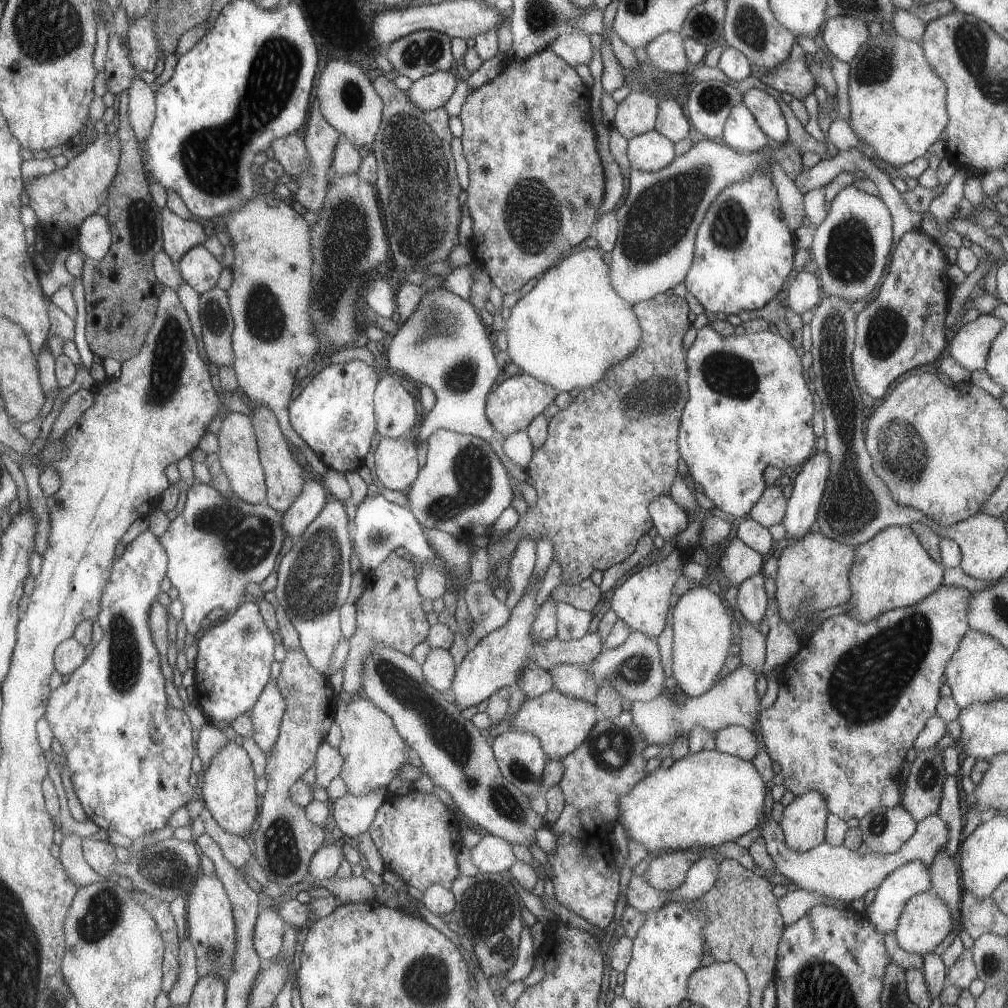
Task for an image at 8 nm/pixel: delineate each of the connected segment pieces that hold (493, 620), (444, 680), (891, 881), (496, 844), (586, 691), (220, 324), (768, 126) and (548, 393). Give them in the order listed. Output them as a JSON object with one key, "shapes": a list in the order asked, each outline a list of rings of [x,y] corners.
{"shapes":[[[[491,580],[471,582],[464,595],[470,615],[486,634],[505,626],[513,614],[506,602],[495,596],[493,584]]],[[[441,648],[431,649],[422,664],[425,680],[441,693],[450,692],[457,668],[453,654]]],[[[913,860],[899,868],[877,886],[875,896],[863,911],[877,934],[891,934],[913,894],[929,891],[929,870],[923,862]]],[[[483,833],[482,841],[470,851],[471,863],[480,873],[506,875],[517,860],[511,843],[490,833]]],[[[555,664],[547,672],[556,692],[594,704],[597,689],[591,674],[587,674],[583,665]]],[[[216,287],[200,296],[200,324],[209,358],[219,364],[215,367],[220,371],[225,366],[234,366],[236,324],[227,291]]],[[[751,88],[743,94],[742,105],[753,115],[756,124],[766,136],[778,143],[787,139],[785,118],[775,98],[763,90]]],[[[522,370],[518,375],[511,376],[495,386],[488,399],[487,415],[498,433],[499,442],[502,442],[504,438],[509,438],[513,432],[528,428],[533,418],[553,403],[555,396],[557,396],[555,388],[539,382],[531,374]]]]}

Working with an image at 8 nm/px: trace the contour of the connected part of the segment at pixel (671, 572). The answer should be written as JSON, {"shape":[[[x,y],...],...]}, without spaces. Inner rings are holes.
{"shape":[[[675,548],[669,556],[662,558],[661,562],[637,570],[621,586],[614,589],[613,596],[610,599],[610,609],[617,618],[628,624],[631,631],[638,631],[645,636],[649,636],[649,638],[655,639],[655,636],[658,636],[659,632],[663,630],[665,616],[667,616],[667,610],[669,610],[671,588],[673,588],[673,582],[681,574],[679,566],[681,566],[683,554],[683,551]]]}

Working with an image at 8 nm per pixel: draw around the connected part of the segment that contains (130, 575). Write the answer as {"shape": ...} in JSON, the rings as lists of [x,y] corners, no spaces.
{"shape":[[[149,529],[129,542],[122,556],[113,560],[111,578],[109,578],[109,584],[107,584],[103,596],[101,596],[101,614],[97,619],[103,628],[103,638],[90,649],[87,660],[71,674],[68,683],[61,683],[56,690],[52,691],[44,717],[48,721],[54,737],[61,744],[62,755],[65,759],[64,765],[67,766],[67,772],[71,776],[71,784],[73,784],[77,800],[79,800],[86,817],[103,831],[114,830],[117,834],[120,833],[132,839],[134,846],[139,845],[141,838],[145,834],[148,835],[148,833],[155,832],[155,830],[166,828],[167,824],[169,824],[169,818],[179,808],[183,808],[187,802],[197,799],[199,793],[199,788],[193,788],[191,782],[189,782],[191,774],[197,769],[195,742],[197,736],[193,731],[193,726],[191,726],[189,714],[185,710],[175,708],[169,701],[167,693],[168,681],[165,674],[163,674],[163,670],[161,670],[161,650],[157,648],[157,642],[155,642],[153,630],[151,630],[151,622],[149,622],[151,608],[157,602],[161,582],[165,580],[165,574],[167,574],[167,563],[168,554],[165,546],[161,544],[160,538],[157,538],[156,534],[153,534]]]}

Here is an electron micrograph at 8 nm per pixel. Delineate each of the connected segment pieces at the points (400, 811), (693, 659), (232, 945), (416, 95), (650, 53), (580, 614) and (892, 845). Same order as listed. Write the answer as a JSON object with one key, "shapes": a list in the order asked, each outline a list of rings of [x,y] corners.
{"shapes":[[[[413,790],[404,796],[390,796],[379,808],[369,833],[384,866],[398,873],[408,887],[424,894],[434,885],[451,890],[459,878],[461,828],[459,816],[437,794]]],[[[699,584],[691,590],[681,594],[671,616],[671,630],[673,642],[671,642],[671,673],[670,684],[677,684],[690,698],[696,698],[712,689],[713,680],[717,678],[725,663],[727,648],[731,644],[731,618],[725,614],[725,606],[721,604],[719,596],[707,590],[706,585]]],[[[202,870],[199,872],[195,888],[186,899],[186,909],[187,936],[195,948],[198,977],[203,978],[215,972],[221,974],[221,978],[227,982],[235,964],[237,950],[236,918],[232,900],[216,871],[212,875],[205,875]]],[[[458,70],[435,72],[413,81],[407,89],[407,94],[415,106],[425,112],[431,112],[445,106],[451,100],[451,96],[455,94],[458,79]]],[[[663,32],[653,38],[644,49],[647,62],[653,68],[667,74],[680,75],[685,72],[688,59],[685,57],[683,39],[678,33]]],[[[555,601],[556,626],[555,635],[558,641],[569,641],[582,638],[588,631],[592,614],[581,611],[567,604]]],[[[901,806],[873,808],[859,820],[867,851],[878,854],[896,852],[916,832],[916,820]]]]}

